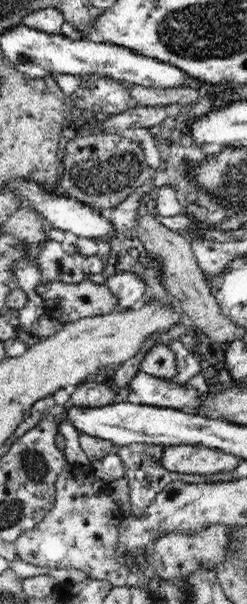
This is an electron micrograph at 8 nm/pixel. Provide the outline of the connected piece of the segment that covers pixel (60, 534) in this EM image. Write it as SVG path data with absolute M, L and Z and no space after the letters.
M91 463L65 464L55 483L55 504L33 528L16 538L18 558L43 568L77 568L93 580L110 582L113 587L127 584L128 570L115 559L119 524L123 520L108 482L94 476Z

